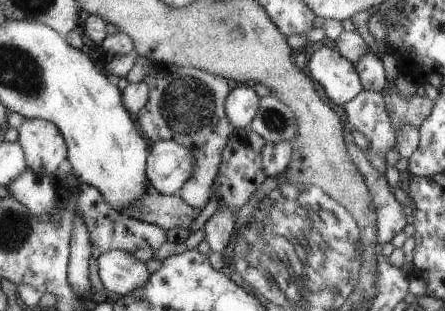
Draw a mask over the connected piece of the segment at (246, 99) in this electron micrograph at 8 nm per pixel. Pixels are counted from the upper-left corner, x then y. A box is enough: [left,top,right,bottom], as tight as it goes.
[225,84,261,129]

